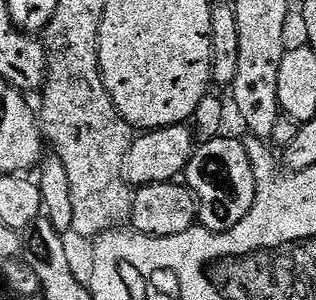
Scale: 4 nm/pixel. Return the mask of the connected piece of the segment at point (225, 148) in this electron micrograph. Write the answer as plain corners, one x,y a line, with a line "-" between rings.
221,136
209,142
200,142
192,151
192,159
188,161
186,171
186,185
196,197
199,225
205,226
210,232
230,232
230,228
234,228
234,224
239,224
242,216
246,216
246,212
250,212
250,208
254,206
255,182
250,159
241,139
228,137

